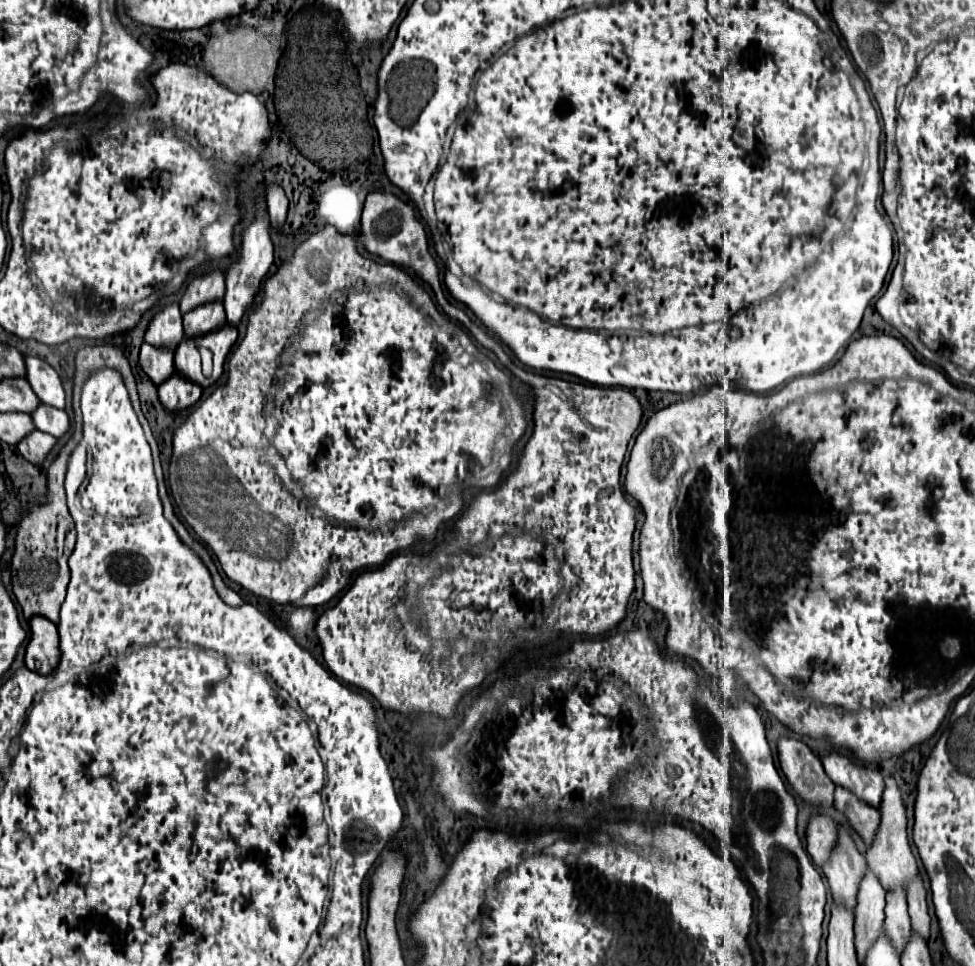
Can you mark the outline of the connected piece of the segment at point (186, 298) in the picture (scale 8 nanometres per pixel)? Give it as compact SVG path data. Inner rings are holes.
M213 269L203 277L193 277L187 283L187 289L181 297L181 313L187 313L195 309L195 305L203 305L207 301L223 299L225 293L225 281L221 269Z

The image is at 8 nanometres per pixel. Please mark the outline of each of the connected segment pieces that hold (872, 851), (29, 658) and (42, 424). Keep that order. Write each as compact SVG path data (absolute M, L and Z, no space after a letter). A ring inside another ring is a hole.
M885 775L885 791L879 803L879 813L881 813L881 823L875 835L873 845L867 849L865 859L871 865L873 873L879 877L881 885L885 889L893 889L895 885L905 887L917 871L917 861L909 849L909 841L907 841L907 813L905 813L905 805L903 805L903 797L901 797L901 789L899 783L893 775Z
M45 617L29 621L31 637L25 649L25 665L41 675L51 673L59 663L59 635L55 623Z
M39 405L35 409L35 413L31 413L31 419L33 419L33 425L43 431L43 433L49 433L53 437L61 437L65 435L65 431L69 429L69 417L65 411L61 409L55 409L51 405Z

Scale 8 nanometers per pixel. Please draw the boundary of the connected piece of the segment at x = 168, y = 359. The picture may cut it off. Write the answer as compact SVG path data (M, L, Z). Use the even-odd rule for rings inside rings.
M149 343L141 345L141 369L151 377L155 385L163 383L175 371L173 353L175 349L163 349Z

